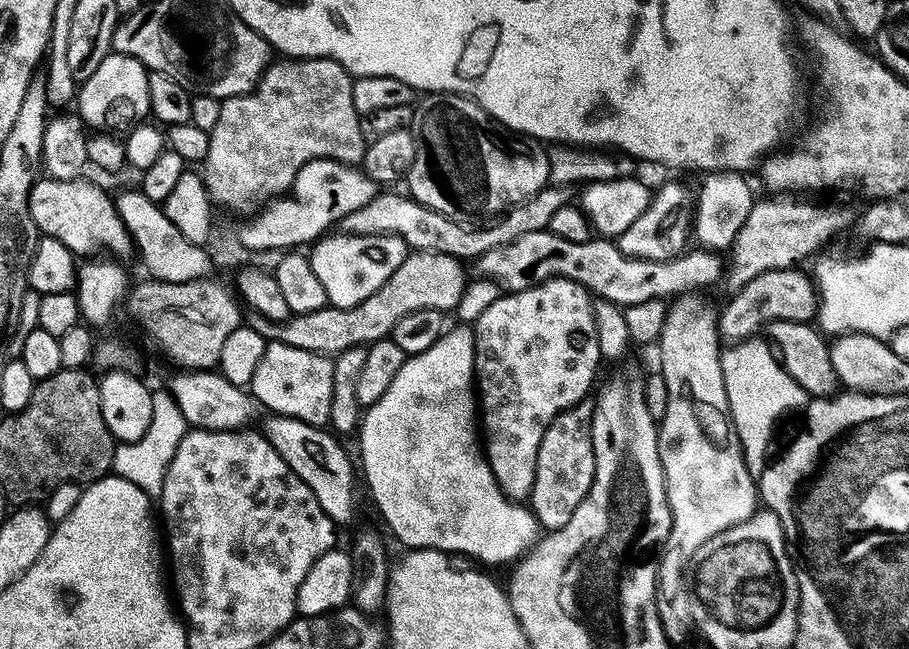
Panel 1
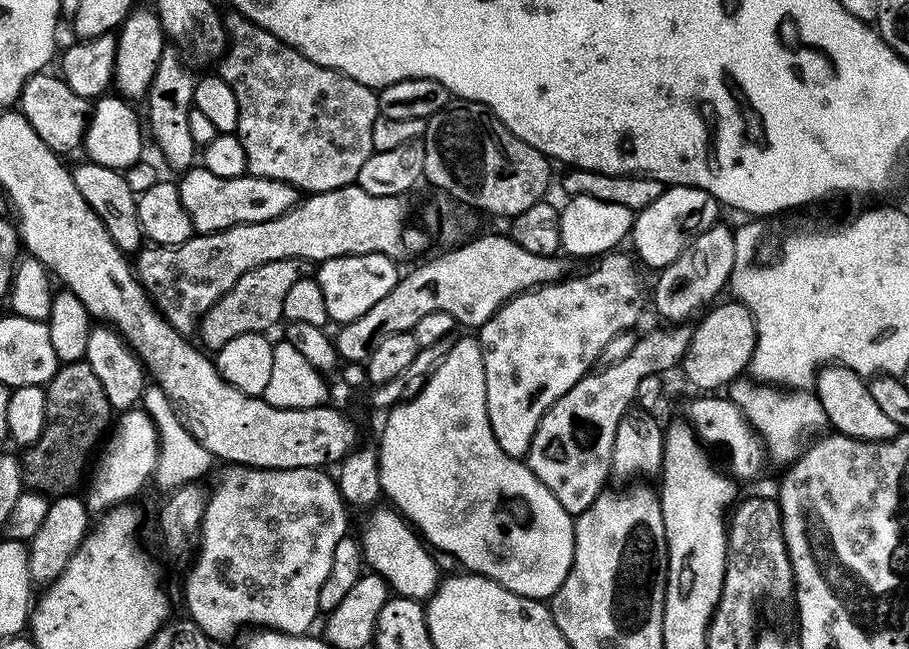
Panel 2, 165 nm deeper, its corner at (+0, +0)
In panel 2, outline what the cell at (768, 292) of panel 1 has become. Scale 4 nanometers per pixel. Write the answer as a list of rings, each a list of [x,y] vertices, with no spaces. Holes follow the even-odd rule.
[[[731,302],[712,308],[692,328],[690,346],[682,361],[684,376],[700,388],[701,393],[712,394],[720,387],[731,385],[732,381],[743,377],[752,363],[756,345],[756,323],[745,304]]]

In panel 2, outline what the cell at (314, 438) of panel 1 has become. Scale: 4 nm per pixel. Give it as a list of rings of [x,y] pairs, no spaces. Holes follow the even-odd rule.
[[[380,507],[371,509],[372,521],[369,522],[364,536],[362,535],[364,564],[372,567],[369,569],[375,575],[382,577],[395,595],[408,596],[411,600],[421,602],[427,601],[438,587],[436,564],[432,561],[433,553],[425,547],[421,537],[413,531],[408,521],[395,508]]]

